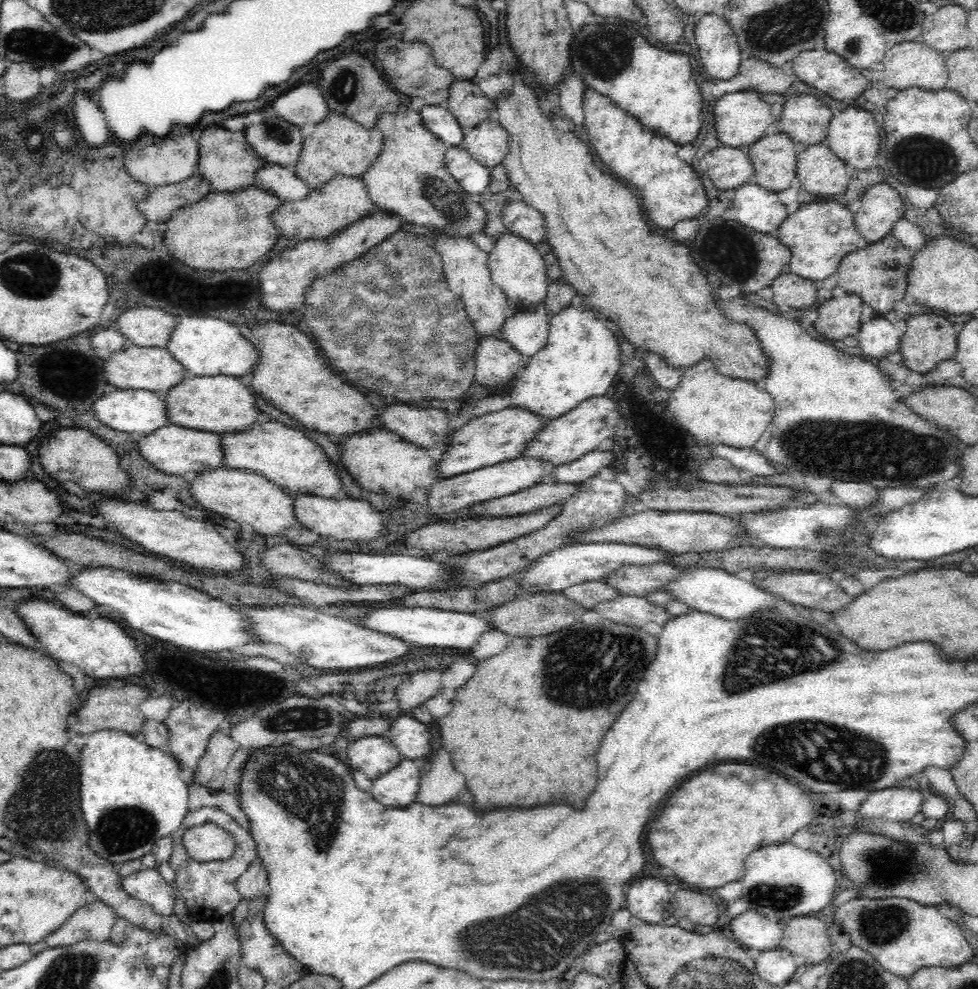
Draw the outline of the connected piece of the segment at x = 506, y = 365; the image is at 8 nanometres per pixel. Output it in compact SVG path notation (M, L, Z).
M477 336L476 352L473 359L476 369L475 384L482 386L488 395L498 393L501 389L507 388L512 380L516 379L516 374L522 368L520 353L508 341L500 336Z

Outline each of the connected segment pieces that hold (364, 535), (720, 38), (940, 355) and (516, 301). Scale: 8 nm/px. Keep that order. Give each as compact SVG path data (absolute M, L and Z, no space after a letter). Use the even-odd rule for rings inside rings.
M290 493L293 510L296 511L296 519L302 527L327 536L332 540L346 540L346 542L368 542L378 538L387 530L387 522L384 513L377 512L370 503L365 500L348 497L324 497L312 496L308 493Z
M706 14L694 32L706 72L718 80L734 78L739 73L741 54L728 23L714 14Z
M934 313L910 315L905 317L907 331L901 335L899 351L903 356L902 364L911 371L926 374L937 368L940 362L955 358L957 350L957 333L948 318Z
M505 233L504 236L496 238L487 261L491 279L496 286L503 289L510 307L526 308L529 305L544 304L549 280L546 276L546 263L535 244L516 236L515 233Z

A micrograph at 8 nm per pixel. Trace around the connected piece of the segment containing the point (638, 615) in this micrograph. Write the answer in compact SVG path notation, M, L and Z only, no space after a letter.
M621 594L614 600L598 602L590 610L596 617L615 620L617 623L631 624L642 628L650 622L664 626L673 616L663 606L652 604L646 597Z

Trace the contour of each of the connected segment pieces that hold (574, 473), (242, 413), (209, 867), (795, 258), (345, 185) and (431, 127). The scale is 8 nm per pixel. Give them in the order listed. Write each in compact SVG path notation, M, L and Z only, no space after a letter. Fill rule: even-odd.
M608 446L588 452L574 462L558 465L552 476L547 479L550 482L582 484L598 474L602 468L614 460L614 454Z
M189 376L161 396L170 424L204 432L240 432L257 423L256 417L261 414L255 394L234 376Z
M201 808L197 811L188 811L181 825L171 834L174 839L172 854L170 855L170 869L175 874L175 882L179 893L184 897L189 914L198 914L212 922L219 920L226 914L234 911L241 901L240 894L236 891L238 878L248 870L250 864L257 860L257 844L247 828L232 824L228 816L212 816L212 820L221 829L227 830L235 840L235 851L226 861L196 861L185 851L183 846L183 834L190 827L208 823L210 808Z
M842 202L806 203L806 206L798 208L796 212L787 214L775 235L791 252L791 260L785 271L813 281L826 280L837 272L844 256L868 245L855 227L854 215L850 214Z
M336 174L318 189L310 190L304 200L284 200L276 212L272 212L272 222L279 234L291 241L306 240L309 237L332 236L346 225L368 216L376 208L366 191L362 179L356 176Z
M424 105L419 115L427 129L447 148L460 146L463 141L462 127L445 105Z

